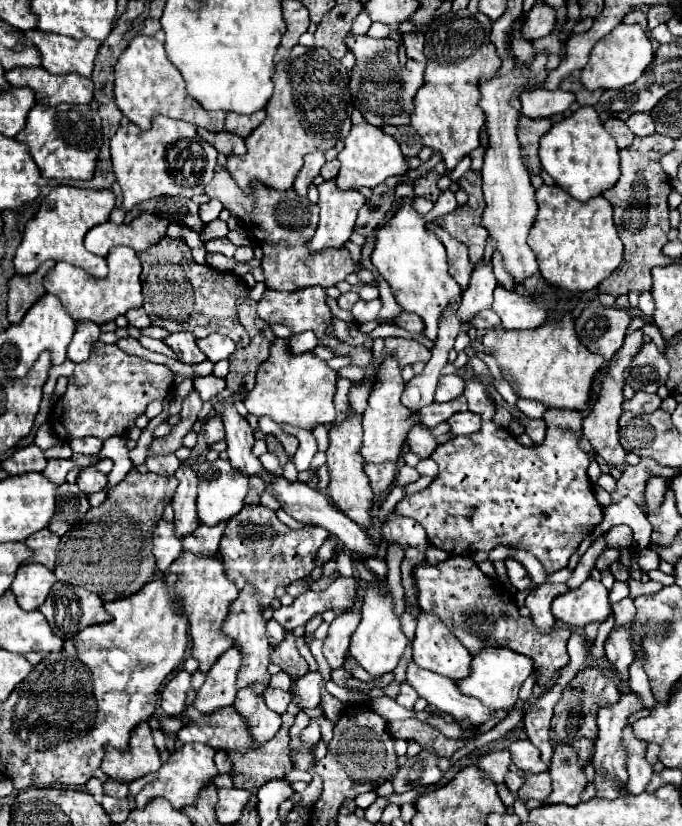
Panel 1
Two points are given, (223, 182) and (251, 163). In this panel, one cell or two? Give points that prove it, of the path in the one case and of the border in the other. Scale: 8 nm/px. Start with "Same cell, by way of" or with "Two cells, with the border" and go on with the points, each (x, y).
Two cells, with the border (225, 167), (234, 177), (238, 186), (247, 195), (253, 193), (253, 185), (255, 183), (263, 184), (266, 188), (274, 190), (286, 191), (293, 189)

